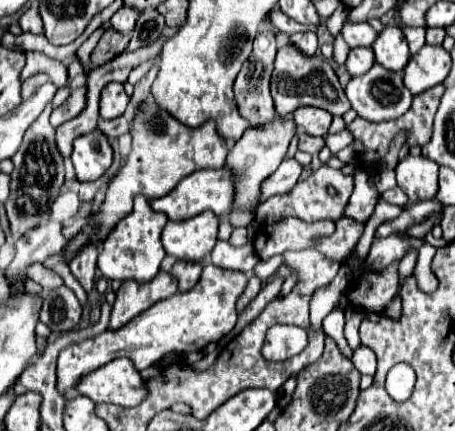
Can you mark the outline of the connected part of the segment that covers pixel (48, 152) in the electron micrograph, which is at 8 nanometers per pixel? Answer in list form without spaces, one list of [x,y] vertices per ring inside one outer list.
[[[46,110],[38,116],[38,120],[26,130],[22,146],[16,156],[12,156],[14,172],[10,174],[10,196],[6,200],[6,214],[10,222],[10,232],[14,238],[24,236],[30,228],[38,224],[46,224],[50,218],[50,206],[56,200],[62,184],[64,184],[64,158],[58,154],[54,144],[54,128],[50,126],[50,112]]]

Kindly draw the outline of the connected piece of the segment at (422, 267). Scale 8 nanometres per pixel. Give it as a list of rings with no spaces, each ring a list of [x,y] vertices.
[[[422,244],[422,248],[418,250],[418,258],[416,258],[416,266],[414,266],[414,278],[418,282],[418,288],[424,292],[432,292],[438,286],[438,280],[430,268],[432,258],[434,258],[436,248],[430,244]]]

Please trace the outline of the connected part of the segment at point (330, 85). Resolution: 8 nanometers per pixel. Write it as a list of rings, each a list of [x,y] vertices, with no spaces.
[[[282,44],[276,54],[276,68],[272,74],[272,98],[278,116],[292,114],[300,106],[314,106],[330,112],[332,116],[344,116],[350,110],[350,102],[344,94],[344,88],[338,82],[336,72],[330,62],[322,56],[306,58],[294,46]]]

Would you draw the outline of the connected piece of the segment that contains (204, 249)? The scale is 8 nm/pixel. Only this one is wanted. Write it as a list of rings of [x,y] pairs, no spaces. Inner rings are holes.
[[[206,210],[182,222],[168,222],[162,232],[166,254],[178,260],[204,260],[210,256],[218,234],[218,216]]]

